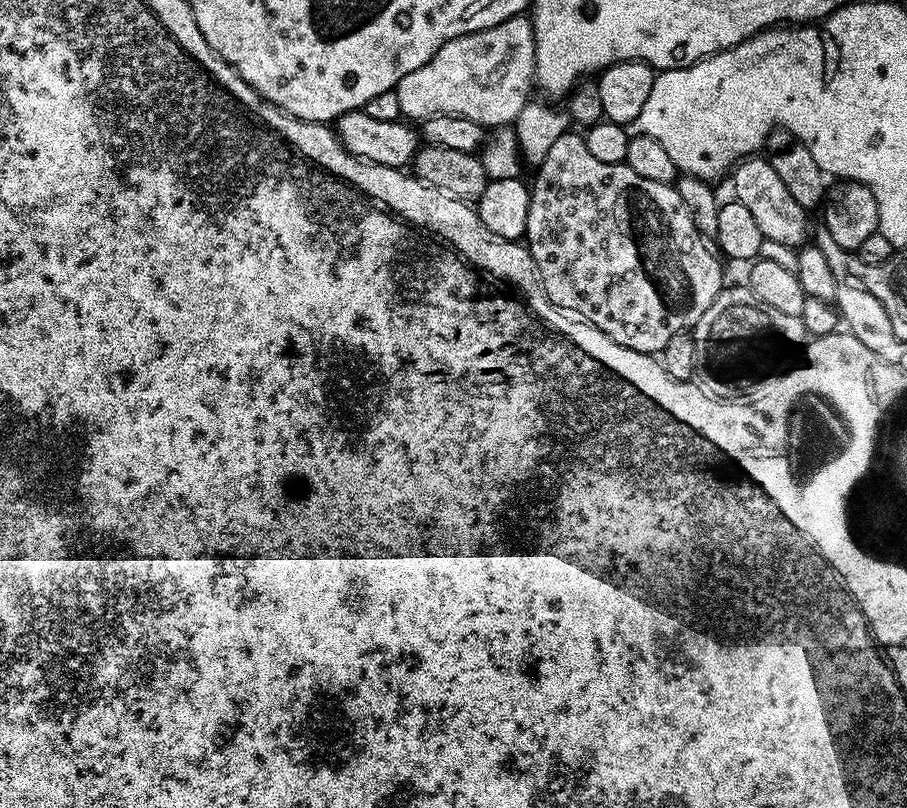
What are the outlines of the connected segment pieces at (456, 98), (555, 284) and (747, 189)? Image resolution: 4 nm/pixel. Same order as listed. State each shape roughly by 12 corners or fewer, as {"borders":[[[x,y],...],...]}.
{"borders":[[[521,14],[398,82],[401,117],[511,125],[536,79]],[[567,130],[524,236],[555,308],[659,354],[726,286],[675,186]],[[763,155],[730,173],[765,240],[799,250],[809,213]]]}

